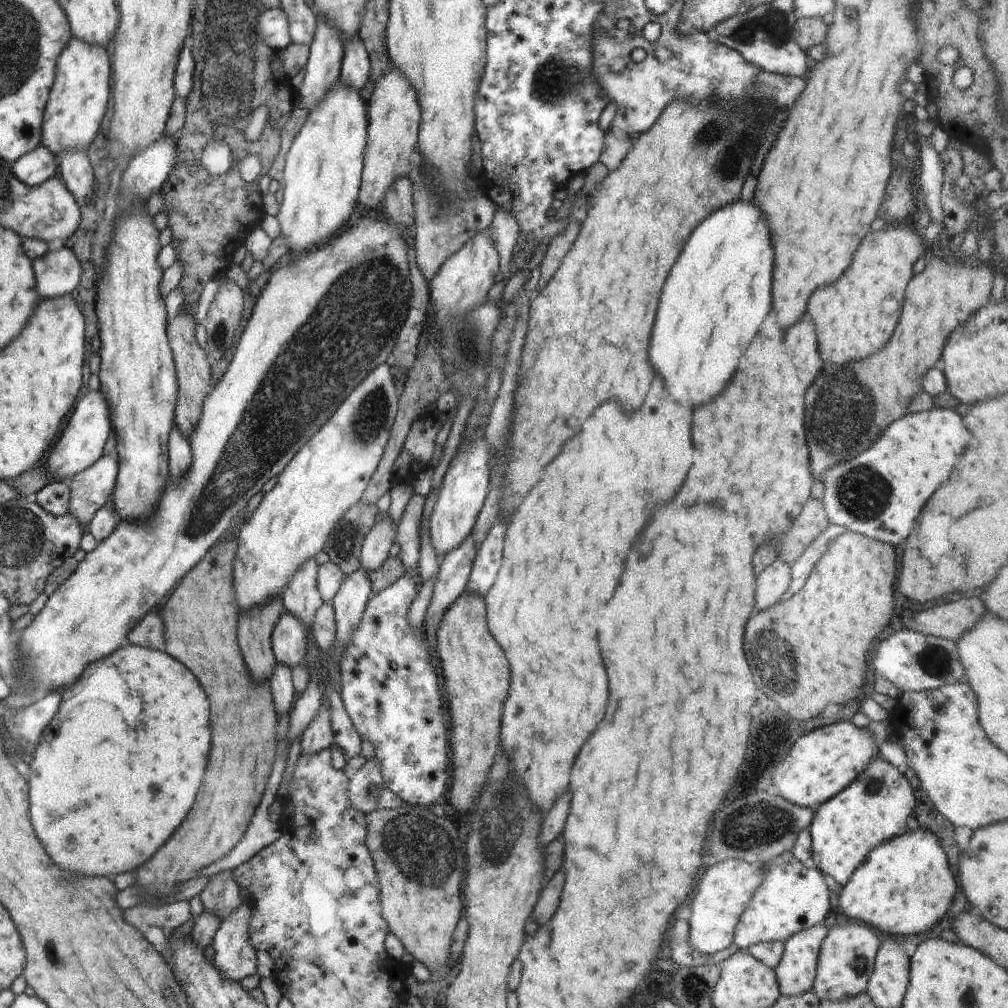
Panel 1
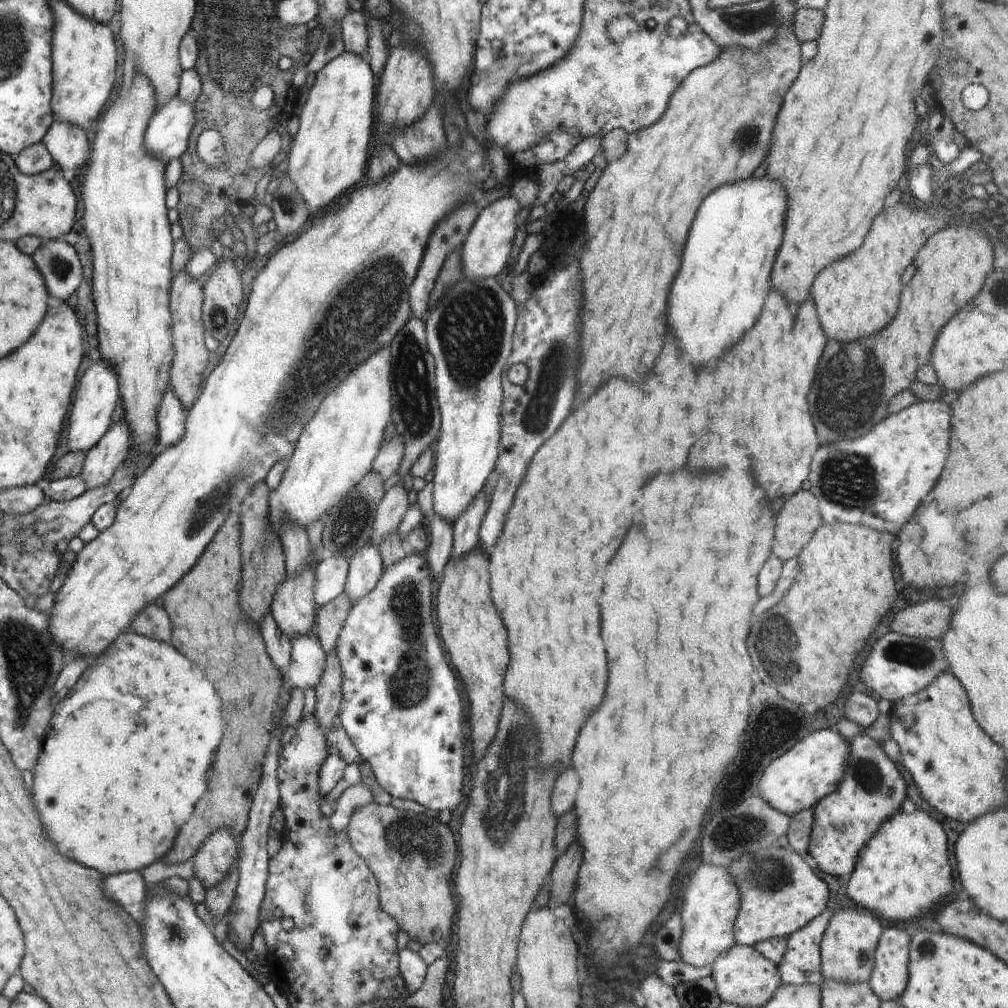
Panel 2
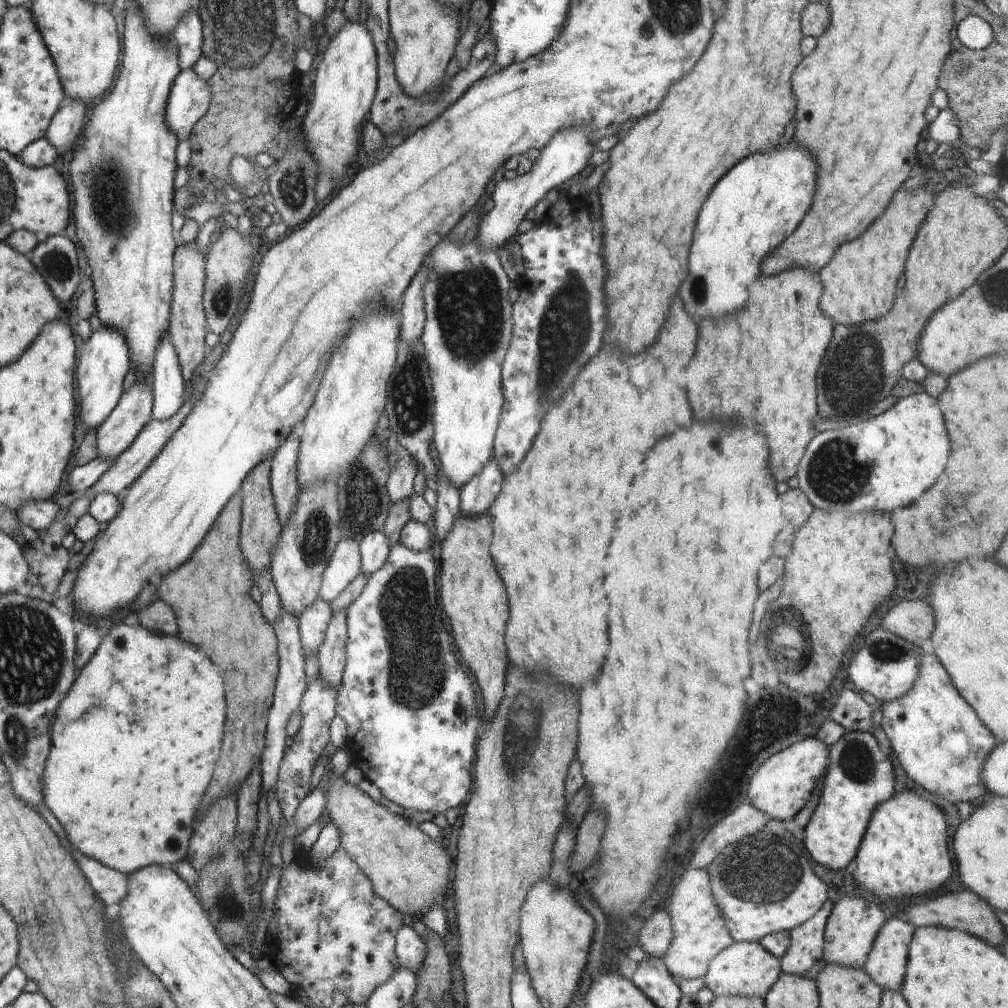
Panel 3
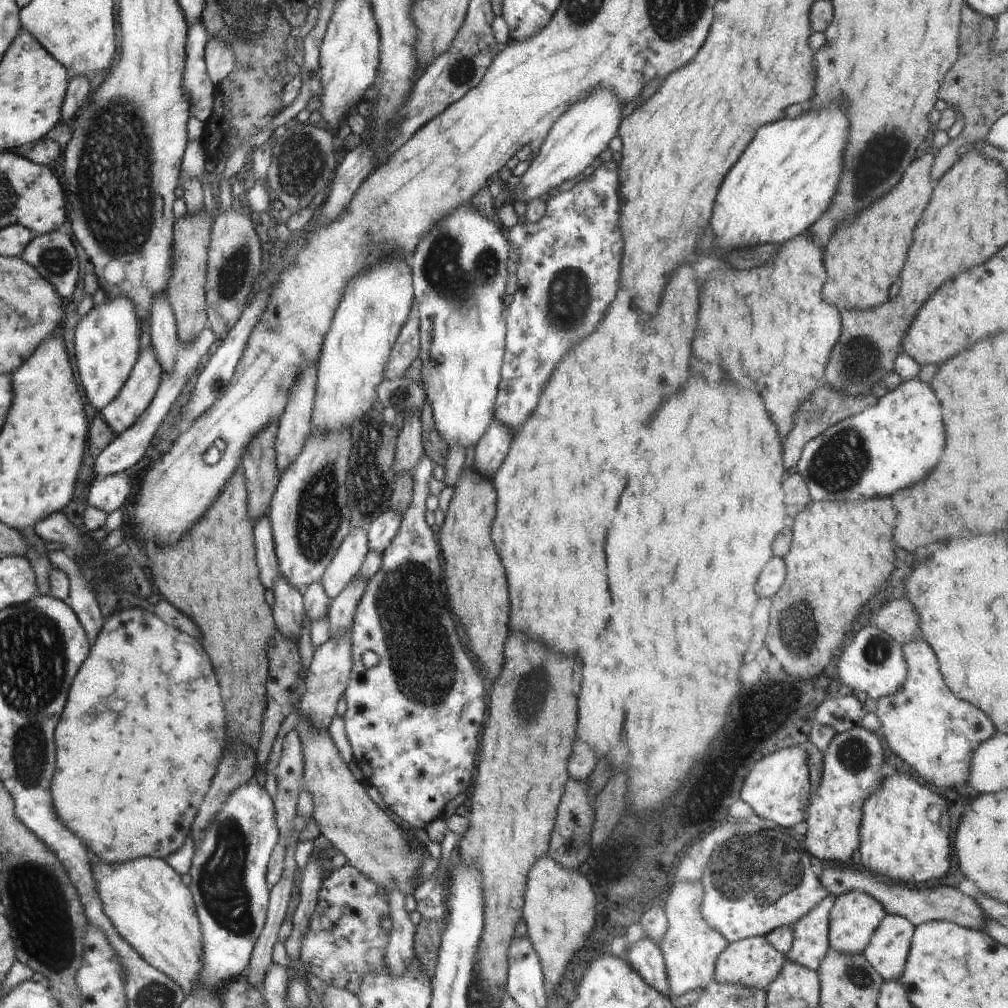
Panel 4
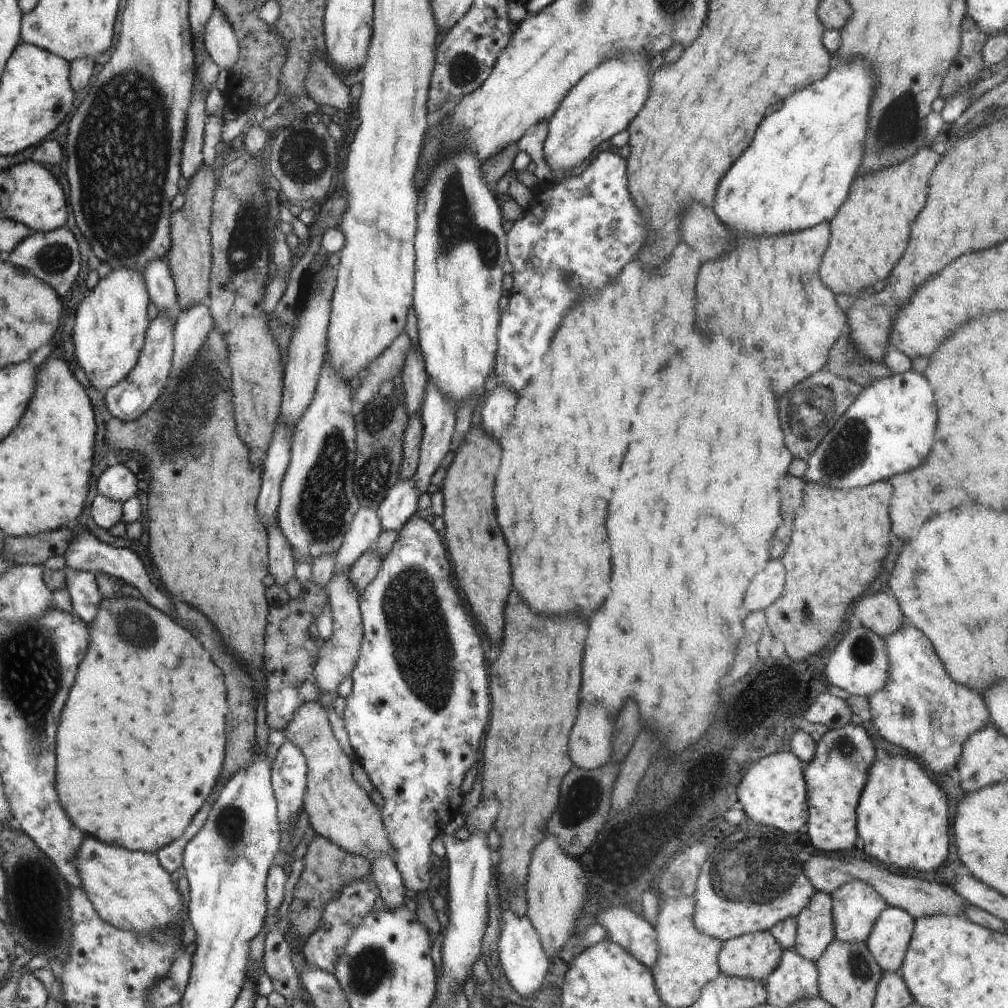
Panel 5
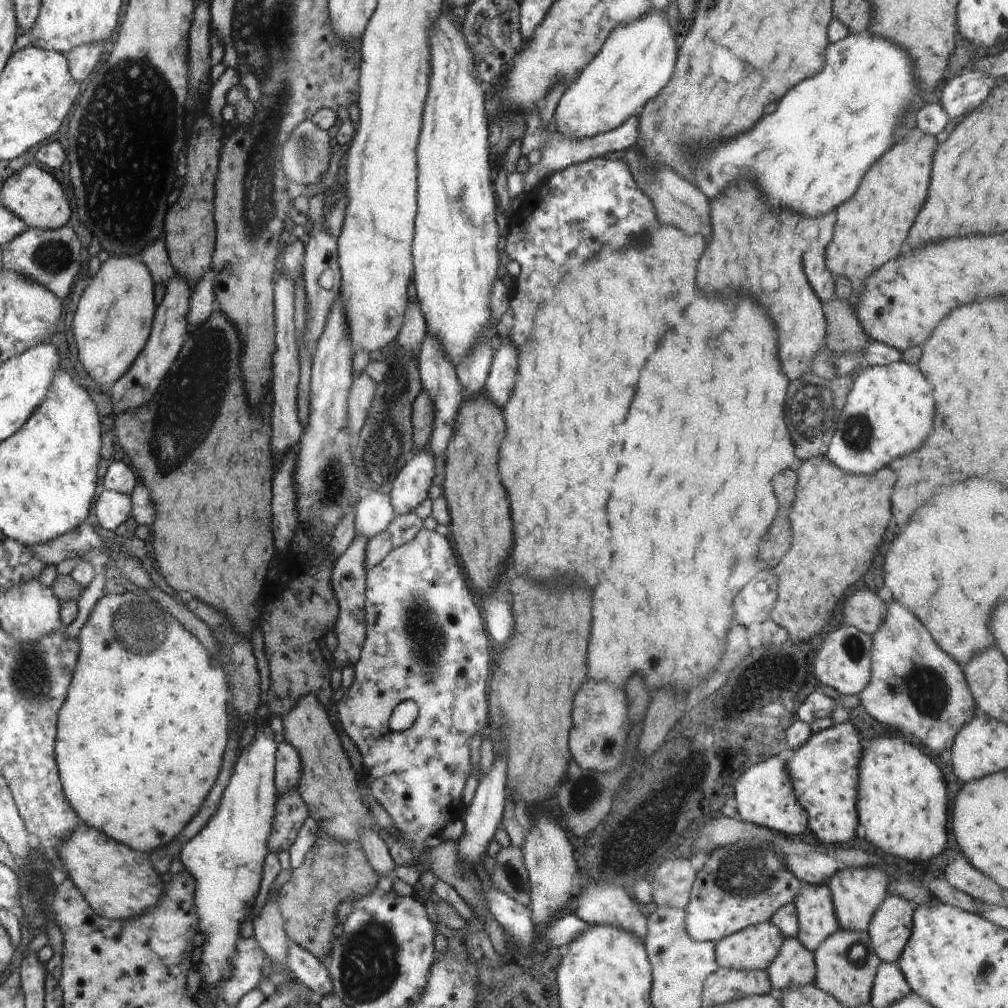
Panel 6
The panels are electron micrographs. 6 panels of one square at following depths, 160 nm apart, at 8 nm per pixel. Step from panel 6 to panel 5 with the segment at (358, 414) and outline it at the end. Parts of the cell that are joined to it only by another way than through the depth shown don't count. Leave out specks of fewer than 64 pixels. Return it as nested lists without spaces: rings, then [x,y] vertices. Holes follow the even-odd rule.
[[[406,331],[400,333],[396,340],[366,369],[368,376],[361,382],[360,387],[351,394],[355,412],[360,412],[362,406],[378,393],[378,388],[386,380],[396,381],[396,376],[401,374],[405,356],[412,349],[412,340]]]

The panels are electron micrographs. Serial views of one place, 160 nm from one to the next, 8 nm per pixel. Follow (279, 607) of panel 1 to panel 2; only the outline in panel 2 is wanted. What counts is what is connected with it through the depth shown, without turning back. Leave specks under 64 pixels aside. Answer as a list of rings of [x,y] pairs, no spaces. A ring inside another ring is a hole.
[[[259,483],[251,490],[240,511],[243,518],[243,577],[244,588],[240,590],[240,604],[244,606],[246,617],[259,626],[271,610],[275,590],[287,579],[285,556],[278,535],[273,533],[267,519],[270,509],[271,491],[268,485]]]

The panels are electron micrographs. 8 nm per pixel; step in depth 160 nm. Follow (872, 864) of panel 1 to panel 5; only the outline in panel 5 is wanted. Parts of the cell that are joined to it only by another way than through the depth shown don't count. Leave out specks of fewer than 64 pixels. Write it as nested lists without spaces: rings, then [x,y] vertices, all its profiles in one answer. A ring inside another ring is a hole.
[[[888,756],[884,762],[875,760],[868,771],[868,778],[863,788],[862,794],[859,798],[857,806],[857,836],[862,838],[862,844],[864,846],[864,852],[868,856],[875,858],[875,861],[884,864],[886,866],[898,866],[902,870],[915,870],[915,872],[932,872],[937,868],[940,868],[942,862],[946,862],[948,854],[950,854],[950,810],[948,810],[948,802],[946,802],[946,794],[938,788],[932,778],[926,775],[926,770],[920,766],[920,762],[917,759],[906,758],[904,756]]]

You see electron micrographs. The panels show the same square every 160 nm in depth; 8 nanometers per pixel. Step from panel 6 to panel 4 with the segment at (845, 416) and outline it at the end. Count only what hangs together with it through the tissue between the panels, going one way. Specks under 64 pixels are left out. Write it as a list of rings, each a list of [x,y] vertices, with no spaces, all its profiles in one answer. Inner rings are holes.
[[[918,377],[904,380],[898,388],[884,394],[874,406],[838,422],[817,438],[812,438],[804,446],[800,460],[796,463],[796,472],[804,479],[812,500],[852,502],[860,500],[862,496],[892,496],[902,488],[910,488],[916,482],[922,482],[940,462],[946,442],[938,398],[930,388],[928,383]]]

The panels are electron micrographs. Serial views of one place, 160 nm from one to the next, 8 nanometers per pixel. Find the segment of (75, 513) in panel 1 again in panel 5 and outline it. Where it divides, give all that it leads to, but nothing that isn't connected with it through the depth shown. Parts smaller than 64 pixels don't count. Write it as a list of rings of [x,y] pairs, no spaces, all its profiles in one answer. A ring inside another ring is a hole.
[[[160,314],[148,326],[147,342],[140,353],[139,364],[126,379],[105,392],[106,408],[113,417],[125,423],[138,420],[166,390],[171,374],[171,360],[174,357],[173,326],[167,317]]]

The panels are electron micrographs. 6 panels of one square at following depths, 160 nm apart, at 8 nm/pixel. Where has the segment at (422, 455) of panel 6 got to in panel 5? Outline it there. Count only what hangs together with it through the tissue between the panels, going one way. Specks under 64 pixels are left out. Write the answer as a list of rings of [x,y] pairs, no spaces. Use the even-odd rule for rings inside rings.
[[[413,478],[398,481],[376,509],[383,531],[399,531],[418,510],[419,493]]]

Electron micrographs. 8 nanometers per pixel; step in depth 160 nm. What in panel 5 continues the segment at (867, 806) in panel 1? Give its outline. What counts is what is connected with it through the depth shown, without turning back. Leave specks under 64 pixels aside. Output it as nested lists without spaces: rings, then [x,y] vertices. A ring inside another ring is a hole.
[[[848,723],[830,729],[816,743],[814,758],[804,765],[808,826],[812,846],[822,852],[851,854],[857,838],[857,806],[865,787],[869,768],[876,760],[872,739],[862,725]]]

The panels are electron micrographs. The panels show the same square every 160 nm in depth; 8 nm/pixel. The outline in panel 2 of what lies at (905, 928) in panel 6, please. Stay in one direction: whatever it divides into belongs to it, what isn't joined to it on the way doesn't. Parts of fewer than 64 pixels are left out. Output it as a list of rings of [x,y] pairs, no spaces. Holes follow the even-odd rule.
[[[888,926],[882,931],[875,950],[875,963],[869,980],[870,988],[881,1001],[897,1001],[902,996],[909,981],[909,949],[911,936],[908,931]]]

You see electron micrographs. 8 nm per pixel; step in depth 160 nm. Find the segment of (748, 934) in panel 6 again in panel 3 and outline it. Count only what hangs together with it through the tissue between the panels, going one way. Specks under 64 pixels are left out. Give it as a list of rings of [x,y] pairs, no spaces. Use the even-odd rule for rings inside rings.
[[[735,941],[709,962],[705,985],[718,995],[740,995],[764,999],[781,973],[779,958],[771,955],[759,942]]]

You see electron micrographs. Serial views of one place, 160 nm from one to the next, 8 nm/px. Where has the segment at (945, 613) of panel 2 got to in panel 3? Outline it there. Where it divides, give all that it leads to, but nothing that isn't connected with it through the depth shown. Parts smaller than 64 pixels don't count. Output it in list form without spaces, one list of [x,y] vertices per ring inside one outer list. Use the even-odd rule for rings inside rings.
[[[904,600],[884,616],[882,628],[920,646],[935,629],[932,608],[922,600]]]

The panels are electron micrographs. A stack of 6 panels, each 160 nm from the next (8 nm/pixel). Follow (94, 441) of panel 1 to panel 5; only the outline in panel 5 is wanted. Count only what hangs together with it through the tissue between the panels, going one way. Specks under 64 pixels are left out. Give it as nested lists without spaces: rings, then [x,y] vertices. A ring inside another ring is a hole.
[[[128,269],[112,270],[105,278],[100,278],[78,306],[76,320],[74,320],[74,346],[77,363],[98,392],[105,393],[108,389],[118,385],[137,365],[136,360],[139,360],[140,350],[143,350],[142,344],[145,344],[144,338],[147,338],[148,302],[151,299],[147,286],[144,286],[144,281],[145,278],[139,272]]]

